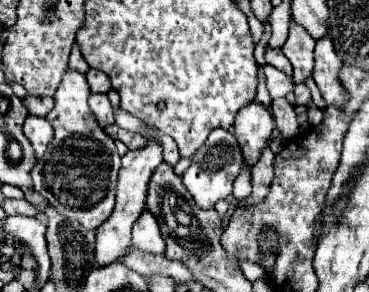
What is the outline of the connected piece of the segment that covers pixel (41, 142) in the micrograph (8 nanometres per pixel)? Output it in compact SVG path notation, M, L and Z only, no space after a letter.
M27 116L25 124L23 124L23 132L29 138L33 150L35 150L35 158L41 158L49 140L53 138L53 128L45 118L39 116Z

